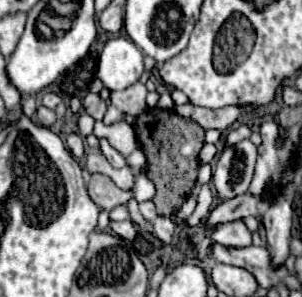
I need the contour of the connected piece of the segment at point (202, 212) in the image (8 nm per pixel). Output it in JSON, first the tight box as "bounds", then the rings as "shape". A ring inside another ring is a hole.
{"bounds":[187,184,213,226],"shape":[[[209,184],[201,185],[196,209],[187,220],[188,226],[194,226],[200,220],[206,219],[211,211],[212,200],[213,198],[209,188]]]}

